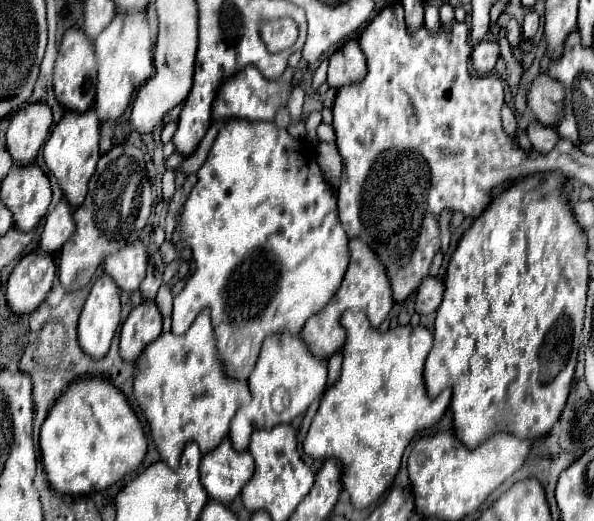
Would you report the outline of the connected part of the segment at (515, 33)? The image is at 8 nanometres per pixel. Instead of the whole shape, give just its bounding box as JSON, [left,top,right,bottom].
[507,19,521,49]

